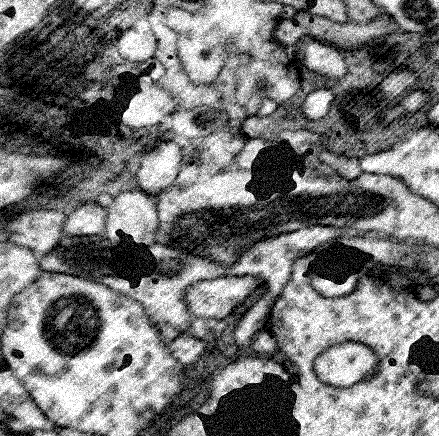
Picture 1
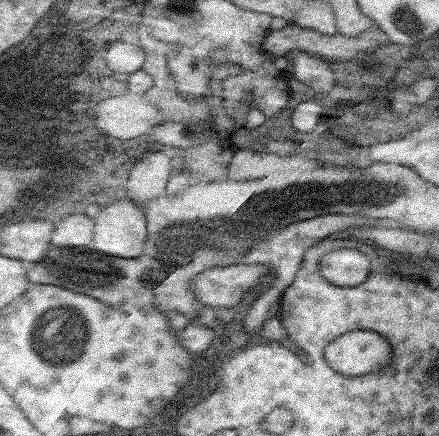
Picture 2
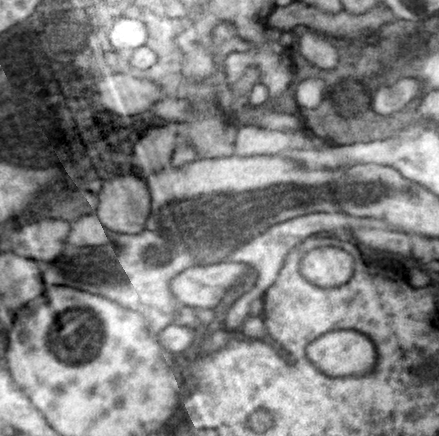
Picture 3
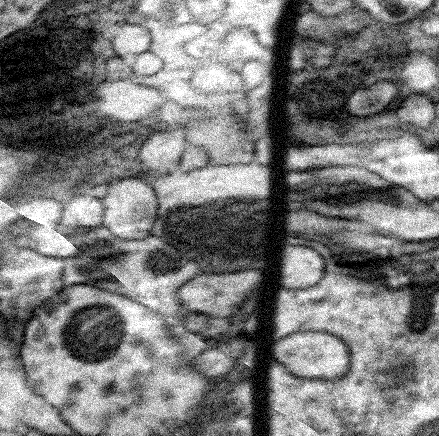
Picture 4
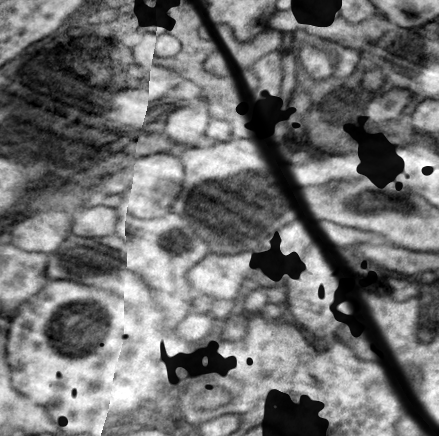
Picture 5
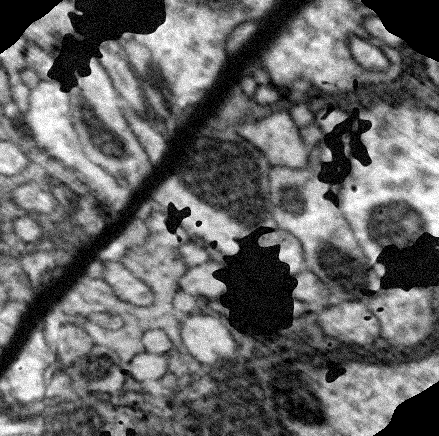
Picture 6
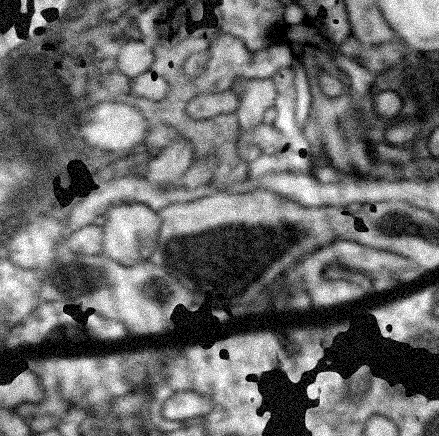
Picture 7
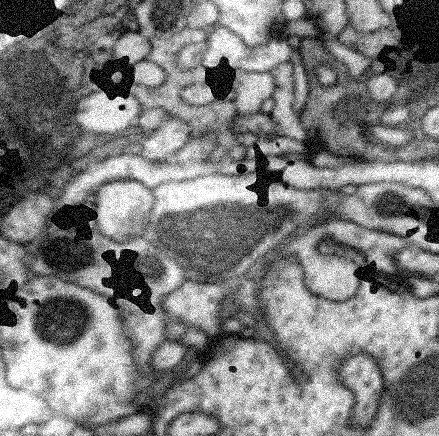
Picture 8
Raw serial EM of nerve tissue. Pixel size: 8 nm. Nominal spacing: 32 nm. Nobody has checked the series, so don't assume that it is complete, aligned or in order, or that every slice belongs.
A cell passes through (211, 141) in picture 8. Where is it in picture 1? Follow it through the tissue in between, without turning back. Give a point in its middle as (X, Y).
(188, 176)

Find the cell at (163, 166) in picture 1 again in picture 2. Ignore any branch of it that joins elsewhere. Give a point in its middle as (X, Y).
(149, 179)

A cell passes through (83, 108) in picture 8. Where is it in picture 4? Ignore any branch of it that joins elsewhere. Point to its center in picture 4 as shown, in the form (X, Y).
(125, 101)

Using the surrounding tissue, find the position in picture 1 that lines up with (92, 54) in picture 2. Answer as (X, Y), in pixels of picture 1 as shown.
(103, 42)

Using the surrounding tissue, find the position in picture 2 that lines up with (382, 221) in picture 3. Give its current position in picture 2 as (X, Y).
(399, 221)

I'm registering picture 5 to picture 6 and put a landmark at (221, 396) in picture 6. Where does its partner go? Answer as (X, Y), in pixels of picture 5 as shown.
(77, 83)

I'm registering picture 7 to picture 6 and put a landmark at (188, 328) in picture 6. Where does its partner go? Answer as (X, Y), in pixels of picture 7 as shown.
(142, 120)

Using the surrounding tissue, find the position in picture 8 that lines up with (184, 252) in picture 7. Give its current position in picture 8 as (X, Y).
(178, 229)

